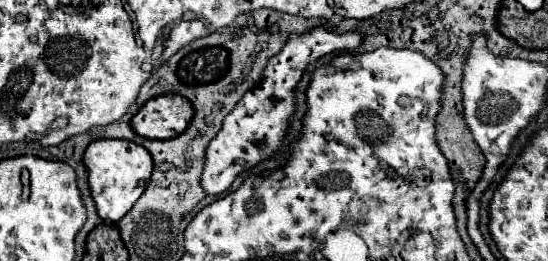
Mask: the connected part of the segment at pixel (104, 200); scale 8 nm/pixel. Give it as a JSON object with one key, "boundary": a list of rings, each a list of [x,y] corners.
{"boundary":[[[96,140],[84,152],[84,166],[88,170],[90,194],[100,220],[118,222],[142,196],[152,174],[152,156],[146,148],[128,140]]]}

